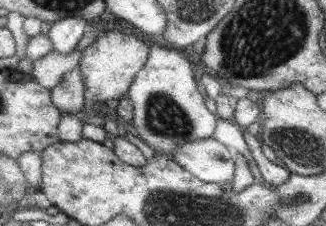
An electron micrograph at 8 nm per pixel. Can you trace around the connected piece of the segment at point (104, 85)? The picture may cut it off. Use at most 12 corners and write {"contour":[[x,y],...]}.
{"contour":[[111,29],[82,51],[88,95],[120,100],[148,44]]}

